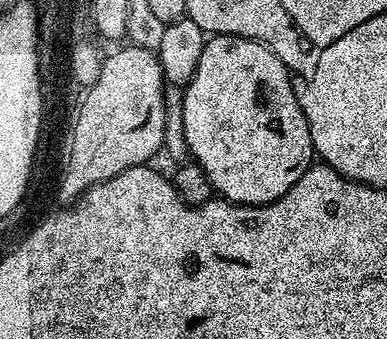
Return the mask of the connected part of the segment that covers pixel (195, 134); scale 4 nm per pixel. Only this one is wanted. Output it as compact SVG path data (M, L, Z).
M212 35L208 39L205 50L201 54L201 62L197 62L197 70L193 74L193 78L181 92L181 96L183 96L183 140L187 143L188 150L191 151L190 159L199 164L201 170L205 170L212 189L222 199L231 200L234 204L268 204L279 200L295 185L297 178L301 178L301 174L305 174L305 170L311 167L316 159L317 153L311 141L309 126L295 97L292 79L292 73L288 72L286 66L281 62L281 58L277 58L277 54L273 54L268 48L249 38Z

